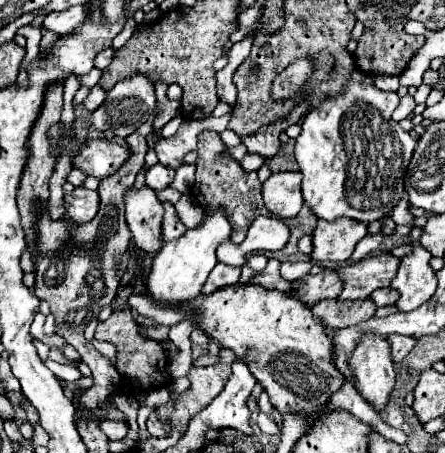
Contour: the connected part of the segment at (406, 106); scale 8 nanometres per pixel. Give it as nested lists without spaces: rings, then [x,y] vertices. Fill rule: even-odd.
[[[405,95],[405,97],[401,97],[401,103],[399,103],[399,107],[393,111],[393,121],[401,121],[401,119],[405,119],[405,117],[409,117],[411,113],[413,113],[413,109],[415,109],[415,99],[411,97],[411,95]]]

